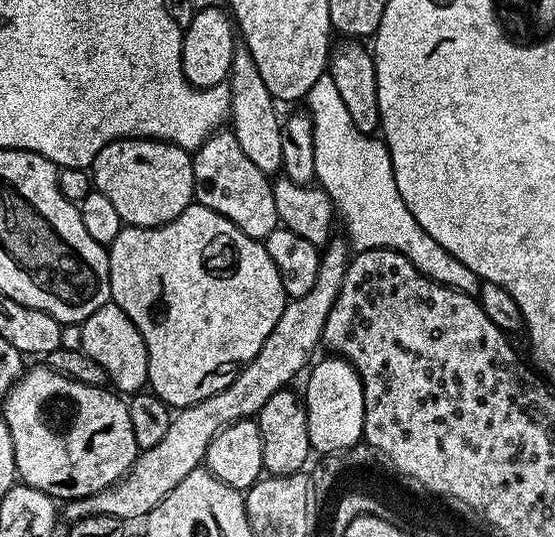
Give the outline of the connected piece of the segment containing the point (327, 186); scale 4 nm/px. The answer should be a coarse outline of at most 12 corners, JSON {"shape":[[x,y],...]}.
{"shape":[[330,76],[310,87],[319,188],[353,250],[424,277],[480,281],[410,215],[390,151],[358,131]]}

